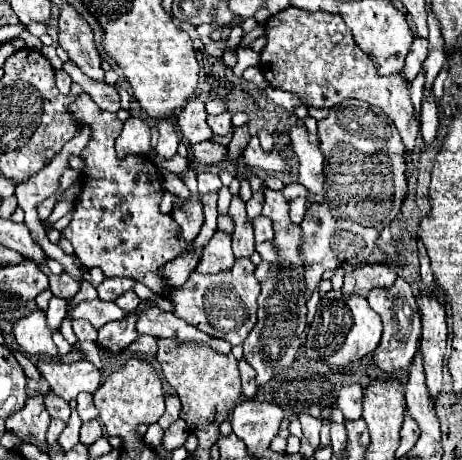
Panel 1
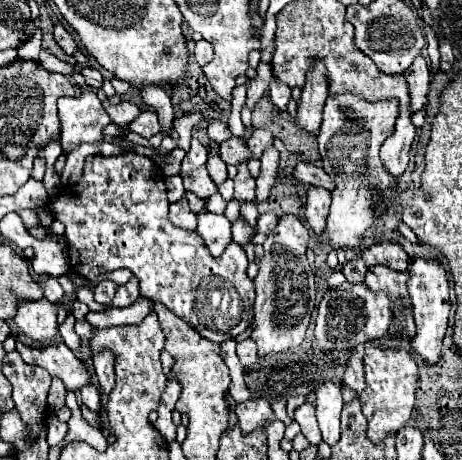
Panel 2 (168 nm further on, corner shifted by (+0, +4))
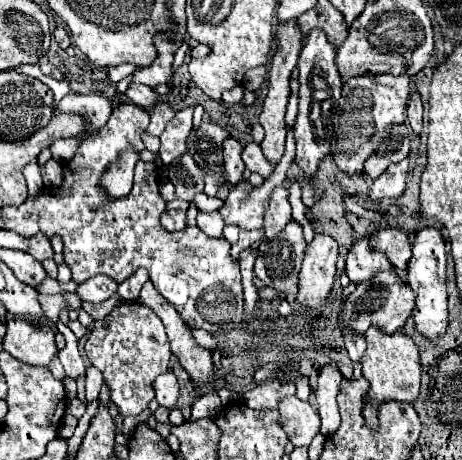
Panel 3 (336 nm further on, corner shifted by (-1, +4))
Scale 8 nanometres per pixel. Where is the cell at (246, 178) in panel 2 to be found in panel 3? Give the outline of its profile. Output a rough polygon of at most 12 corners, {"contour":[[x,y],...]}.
{"contour":[[293,129],[285,152],[262,186],[242,180],[232,186],[220,214],[244,230],[262,228],[274,188],[295,159]]}

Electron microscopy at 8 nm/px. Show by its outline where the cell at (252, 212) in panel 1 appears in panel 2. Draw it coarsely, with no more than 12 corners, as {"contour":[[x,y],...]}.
{"contour":[[273,146],[261,156],[257,202],[267,200],[277,178],[279,152]]}

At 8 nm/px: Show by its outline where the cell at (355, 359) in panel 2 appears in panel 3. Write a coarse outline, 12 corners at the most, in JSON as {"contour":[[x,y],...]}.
{"contour":[[344,332],[350,360],[360,362],[366,340],[354,332]]}

